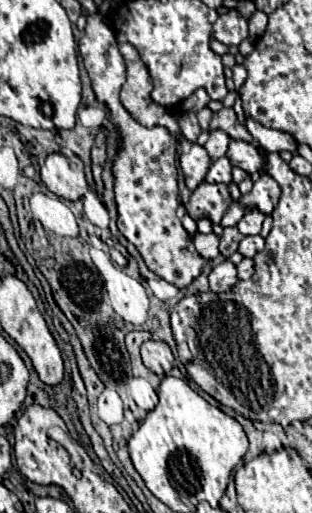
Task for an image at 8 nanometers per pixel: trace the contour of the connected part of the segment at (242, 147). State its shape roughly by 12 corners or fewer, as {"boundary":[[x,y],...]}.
{"boundary":[[232,140],[226,156],[248,174],[266,168],[256,146]]}

